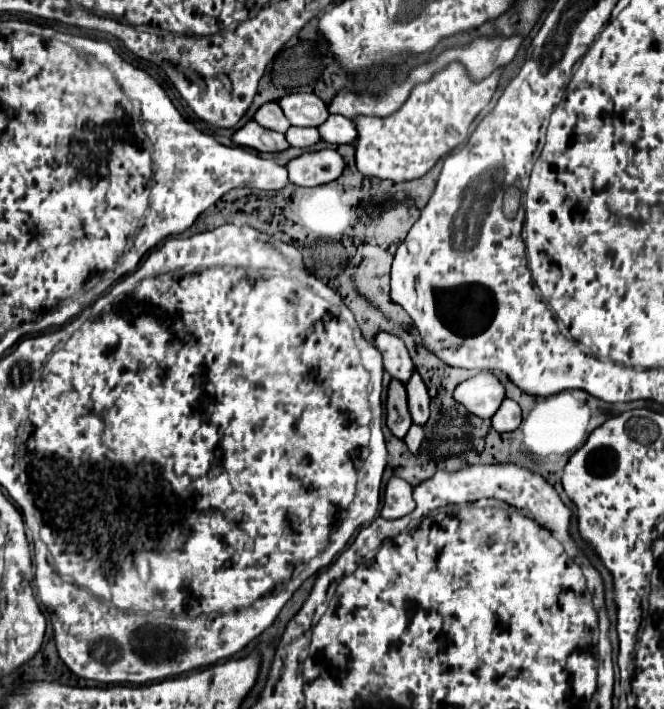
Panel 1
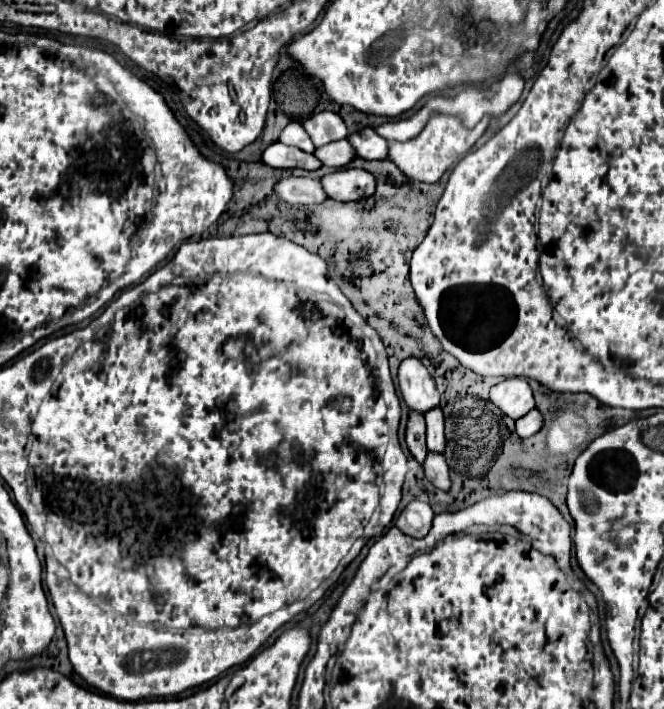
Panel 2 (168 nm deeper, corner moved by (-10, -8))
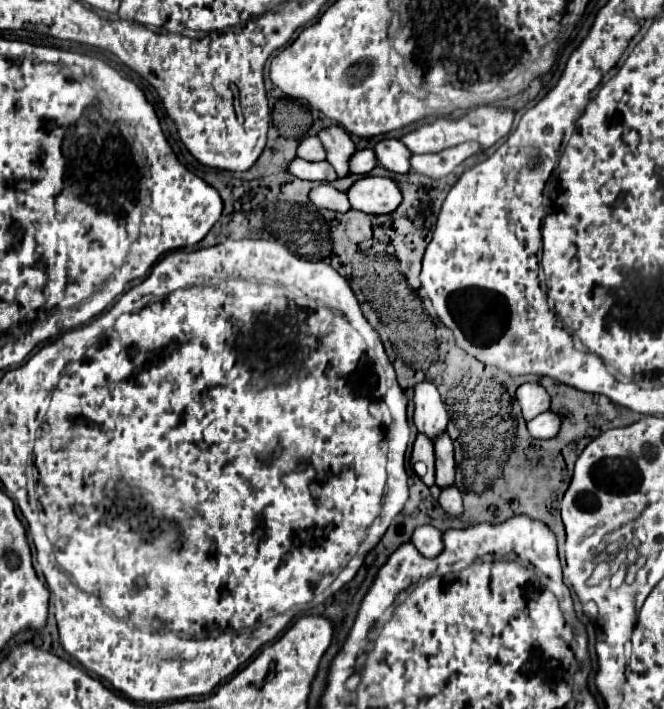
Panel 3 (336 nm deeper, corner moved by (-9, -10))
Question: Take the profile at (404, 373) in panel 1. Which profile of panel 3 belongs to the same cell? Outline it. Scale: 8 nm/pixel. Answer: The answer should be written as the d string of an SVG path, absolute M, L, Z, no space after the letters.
M420 381L414 387L414 425L420 433L434 439L438 433L446 431L448 413L440 399L434 383Z

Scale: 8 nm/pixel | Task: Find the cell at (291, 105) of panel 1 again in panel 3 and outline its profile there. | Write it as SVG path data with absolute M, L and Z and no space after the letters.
M330 125L318 131L316 137L322 141L324 151L326 151L326 161L336 169L338 177L348 175L346 157L350 157L356 151L350 135L340 125Z

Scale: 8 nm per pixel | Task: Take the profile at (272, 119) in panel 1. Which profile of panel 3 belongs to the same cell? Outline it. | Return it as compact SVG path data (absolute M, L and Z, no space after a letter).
M308 135L298 141L296 155L300 159L306 159L306 161L322 161L322 159L326 159L322 143L316 137L308 137Z

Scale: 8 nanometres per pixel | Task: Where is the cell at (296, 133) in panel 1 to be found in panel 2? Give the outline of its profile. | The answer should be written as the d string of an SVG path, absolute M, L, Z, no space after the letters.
M333 141L331 145L323 145L315 151L315 157L327 165L327 167L335 167L335 169L343 169L347 167L355 157L355 149L351 143L347 141Z

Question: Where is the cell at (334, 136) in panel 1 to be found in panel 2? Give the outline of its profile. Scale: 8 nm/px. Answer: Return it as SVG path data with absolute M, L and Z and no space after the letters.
M363 129L359 133L349 135L349 143L355 147L357 155L363 159L387 159L389 153L389 141L379 137L375 129Z

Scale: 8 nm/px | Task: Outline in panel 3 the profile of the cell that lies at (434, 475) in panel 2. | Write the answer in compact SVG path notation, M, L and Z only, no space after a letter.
M448 485L440 489L440 497L438 503L444 507L446 513L450 515L460 515L462 513L462 495L456 489L456 485Z

